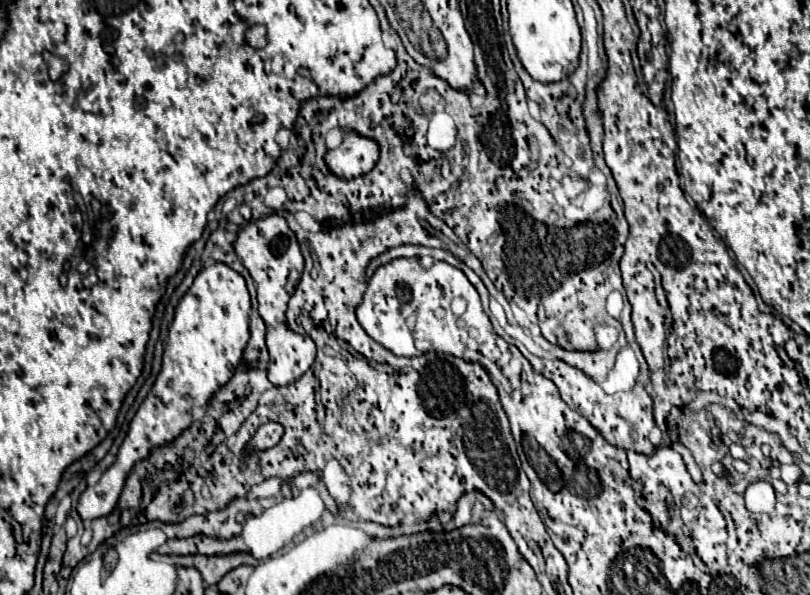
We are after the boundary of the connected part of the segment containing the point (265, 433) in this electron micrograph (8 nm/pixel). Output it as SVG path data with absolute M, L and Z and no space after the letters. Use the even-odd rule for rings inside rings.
M267 422L267 424L263 424L263 426L257 428L257 432L255 432L249 448L259 448L259 450L273 448L283 438L283 432L285 432L283 424L279 424L279 422Z

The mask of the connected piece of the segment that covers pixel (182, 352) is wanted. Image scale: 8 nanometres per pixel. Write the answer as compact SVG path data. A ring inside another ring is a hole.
M215 262L195 276L191 288L175 308L161 372L133 416L117 460L103 472L95 486L87 486L77 502L77 512L83 520L107 516L117 504L125 476L131 472L135 462L147 458L151 448L167 444L183 432L191 424L191 408L207 406L213 392L217 392L233 376L249 340L249 312L251 298L239 272L223 262Z

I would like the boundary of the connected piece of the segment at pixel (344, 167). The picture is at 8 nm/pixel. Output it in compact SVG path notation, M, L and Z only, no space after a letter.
M345 130L339 148L327 150L325 164L331 174L351 180L371 172L379 162L379 144L357 130Z

